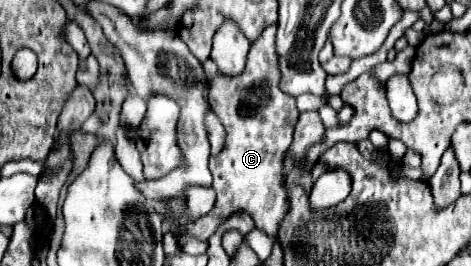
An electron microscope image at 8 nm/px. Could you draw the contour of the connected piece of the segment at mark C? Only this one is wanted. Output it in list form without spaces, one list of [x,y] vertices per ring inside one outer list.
[[[276,25],[266,27],[264,33],[260,33],[260,37],[250,45],[244,73],[238,73],[236,77],[224,77],[224,73],[216,73],[210,85],[208,99],[216,117],[224,123],[228,133],[222,153],[210,157],[216,203],[210,213],[190,221],[186,217],[185,203],[180,197],[164,199],[171,212],[168,219],[170,229],[175,233],[178,227],[182,227],[188,235],[200,241],[208,241],[230,215],[246,211],[254,219],[256,229],[264,231],[270,237],[276,237],[280,223],[290,209],[284,177],[284,157],[292,143],[294,125],[300,115],[296,97],[288,97],[284,91],[280,91]]]

